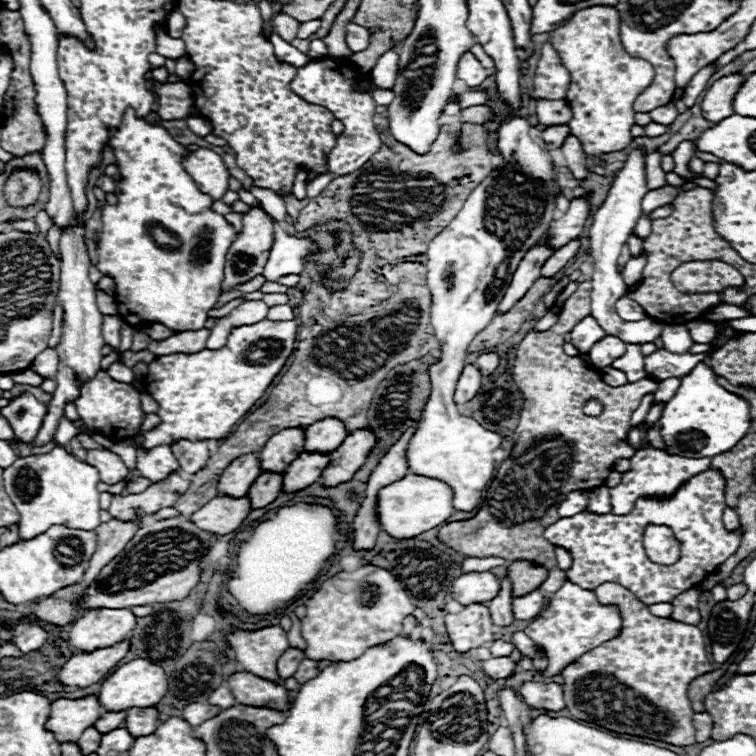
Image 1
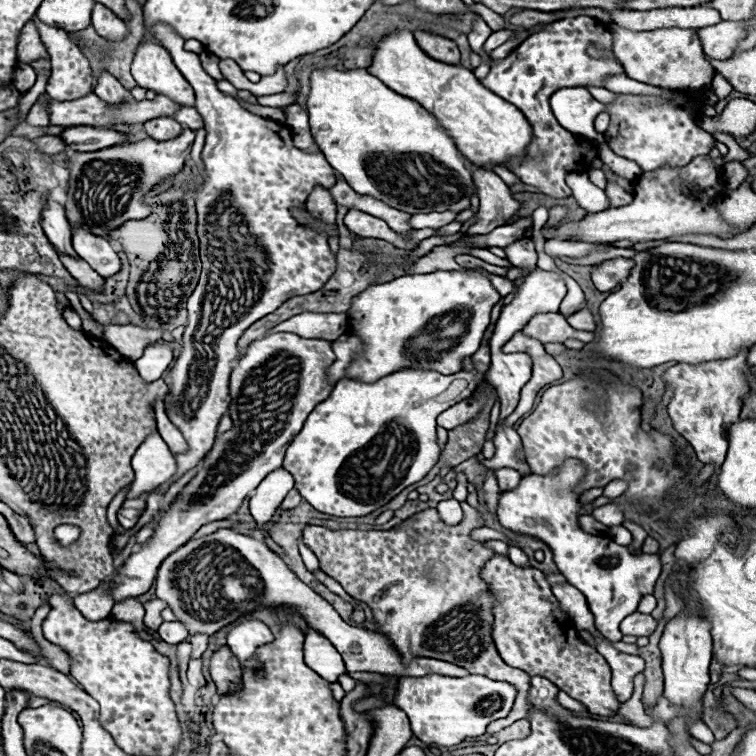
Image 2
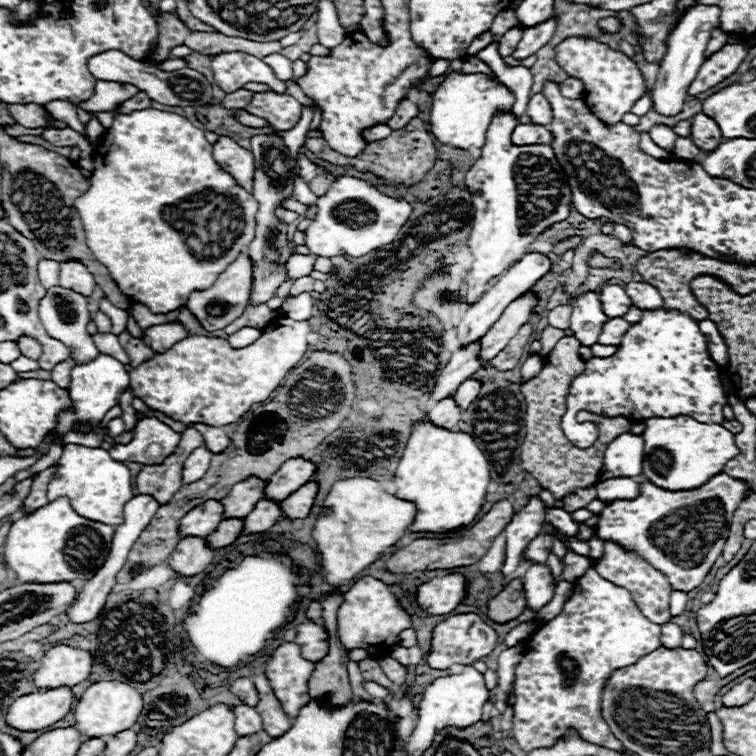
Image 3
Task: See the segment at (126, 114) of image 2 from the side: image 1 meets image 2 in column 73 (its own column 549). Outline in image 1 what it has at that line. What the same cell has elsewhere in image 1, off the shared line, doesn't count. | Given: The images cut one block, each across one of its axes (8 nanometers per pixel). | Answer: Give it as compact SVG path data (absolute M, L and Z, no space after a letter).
M538 100L536 116L538 122L544 126L558 126L568 124L568 120L572 118L572 110L566 100Z

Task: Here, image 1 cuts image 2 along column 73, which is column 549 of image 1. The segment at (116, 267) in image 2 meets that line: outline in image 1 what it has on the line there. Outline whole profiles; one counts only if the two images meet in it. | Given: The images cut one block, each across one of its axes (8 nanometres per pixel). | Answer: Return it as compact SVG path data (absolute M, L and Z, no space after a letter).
M582 196L582 198L574 198L570 200L570 208L568 212L554 220L552 226L550 226L550 236L548 236L548 244L558 250L560 246L564 246L568 240L572 238L578 238L584 230L584 224L586 224L586 218L590 214L590 202L588 202L588 196Z

